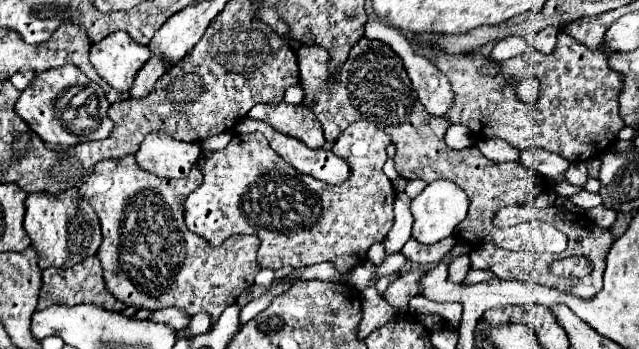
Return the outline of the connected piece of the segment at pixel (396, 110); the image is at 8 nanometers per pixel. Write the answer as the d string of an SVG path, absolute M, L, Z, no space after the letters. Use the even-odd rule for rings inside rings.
M361 38L349 52L347 62L335 74L335 80L325 84L327 92L323 96L311 96L311 108L319 122L323 124L325 140L335 142L339 134L357 120L369 120L381 124L381 128L391 136L397 146L395 168L407 178L421 178L427 184L433 180L451 180L461 186L471 200L467 218L457 226L457 236L467 244L483 244L495 242L495 226L493 214L503 206L519 206L531 202L537 194L547 190L547 180L541 178L535 170L527 168L519 160L495 164L487 160L479 148L467 146L463 150L451 150L445 144L445 132L449 122L445 118L429 116L423 104L413 90L413 84L403 68L401 58L383 42ZM351 82L351 90L347 90ZM429 128L429 132L427 132ZM491 208L491 210L487 210Z

